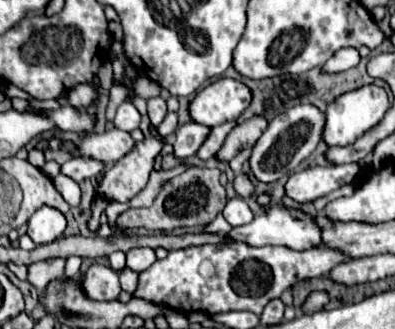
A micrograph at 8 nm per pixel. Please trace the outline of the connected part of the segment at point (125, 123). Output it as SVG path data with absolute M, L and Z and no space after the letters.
M125 101L125 103L117 109L117 115L115 115L115 121L113 121L113 123L115 123L115 127L121 129L121 131L133 131L133 129L139 127L141 115L139 115L139 111L135 109L133 103Z

